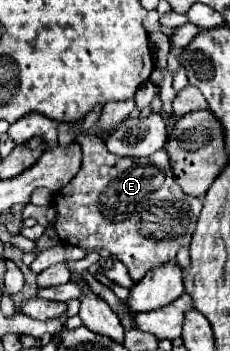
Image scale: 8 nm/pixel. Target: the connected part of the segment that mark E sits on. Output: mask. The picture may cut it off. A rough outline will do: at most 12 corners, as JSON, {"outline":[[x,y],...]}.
{"outline":[[58,124],[84,160],[54,194],[66,244],[110,250],[140,282],[190,246],[202,202],[168,154],[110,154]]}

